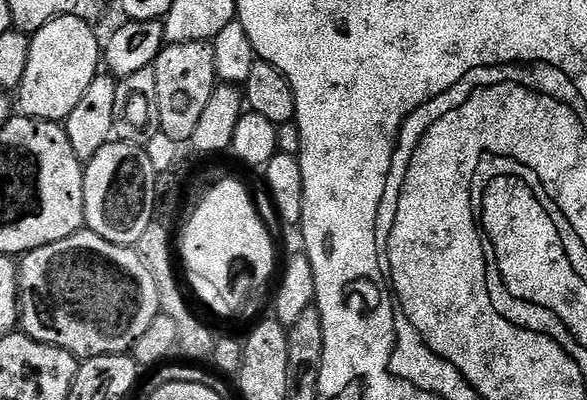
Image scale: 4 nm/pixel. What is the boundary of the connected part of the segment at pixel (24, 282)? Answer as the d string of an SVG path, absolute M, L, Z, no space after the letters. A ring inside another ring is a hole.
M90 231L74 233L22 254L17 268L18 328L35 341L56 345L80 359L100 357L102 353L127 353L161 311L157 283L153 283L153 275L149 275L149 267L145 267L138 252L130 245L109 243Z

